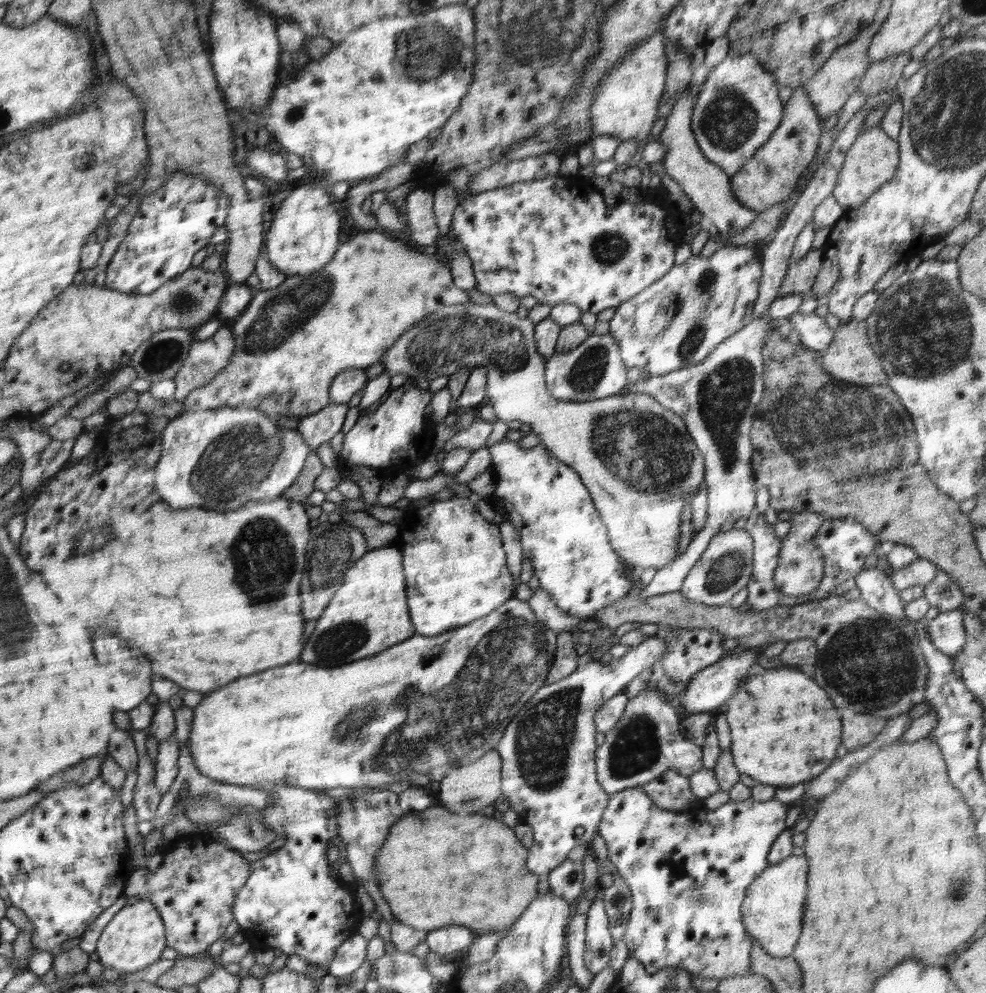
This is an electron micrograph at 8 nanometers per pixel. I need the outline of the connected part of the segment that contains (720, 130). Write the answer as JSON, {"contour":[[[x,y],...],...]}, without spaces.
{"contour":[[[730,53],[706,74],[695,97],[691,132],[704,156],[730,178],[778,129],[785,112],[778,92],[774,77],[749,53],[742,56]]]}

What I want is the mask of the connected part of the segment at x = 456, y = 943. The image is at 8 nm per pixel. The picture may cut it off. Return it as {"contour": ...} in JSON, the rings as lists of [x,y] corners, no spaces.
{"contour":[[[444,926],[427,933],[425,942],[430,946],[430,952],[441,955],[445,962],[450,963],[461,960],[478,935],[466,926]]]}

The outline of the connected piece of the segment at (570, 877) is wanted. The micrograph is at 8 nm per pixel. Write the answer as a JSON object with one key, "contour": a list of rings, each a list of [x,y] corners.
{"contour":[[[566,859],[548,873],[549,890],[568,903],[578,901],[583,894],[583,878],[582,862]]]}

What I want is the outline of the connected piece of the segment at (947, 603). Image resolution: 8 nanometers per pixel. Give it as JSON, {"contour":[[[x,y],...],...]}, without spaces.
{"contour":[[[941,570],[930,584],[921,589],[921,594],[928,600],[930,607],[935,607],[942,613],[961,607],[964,599],[962,590],[948,572]]]}

